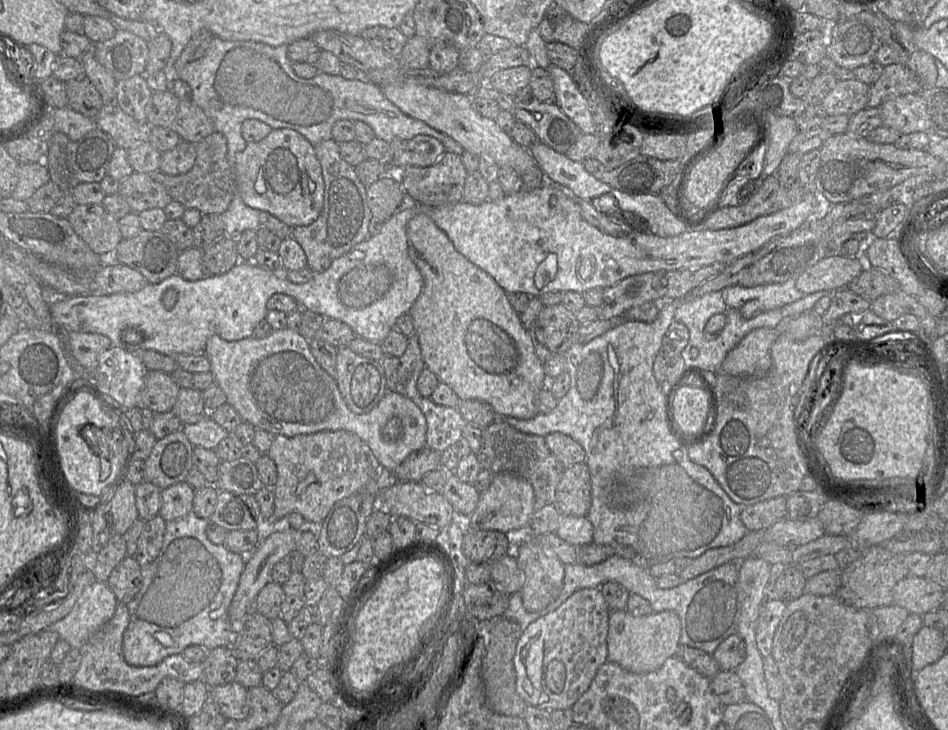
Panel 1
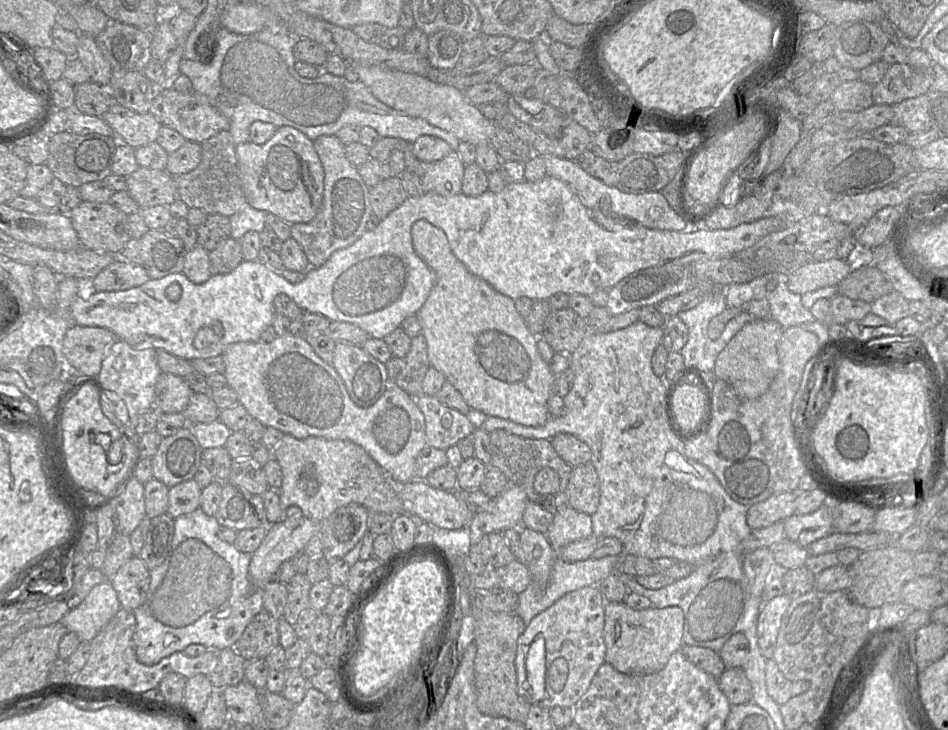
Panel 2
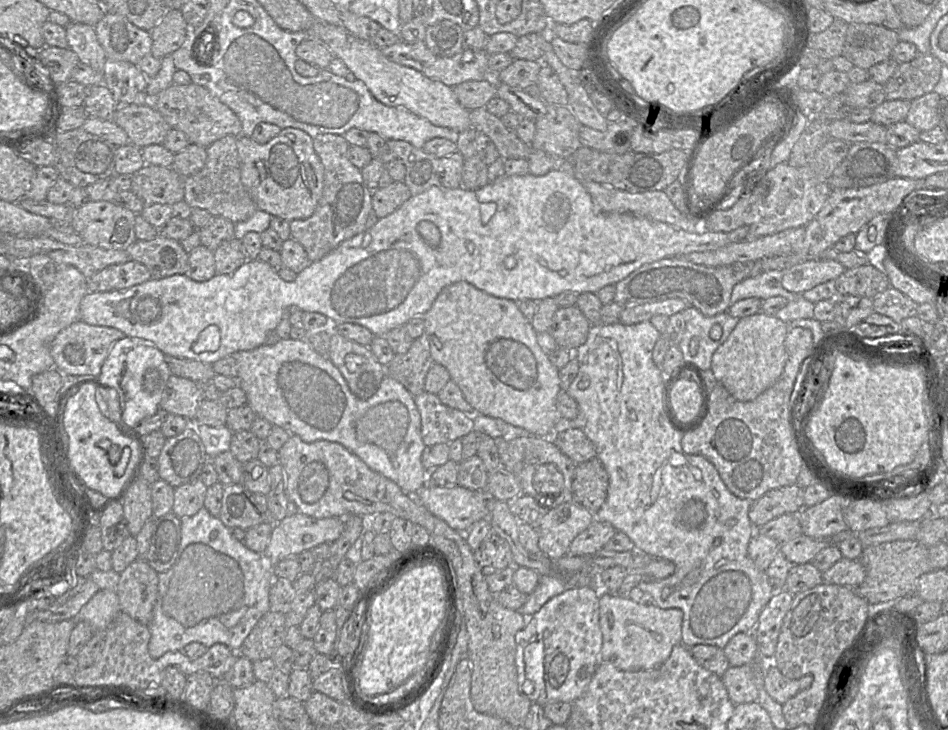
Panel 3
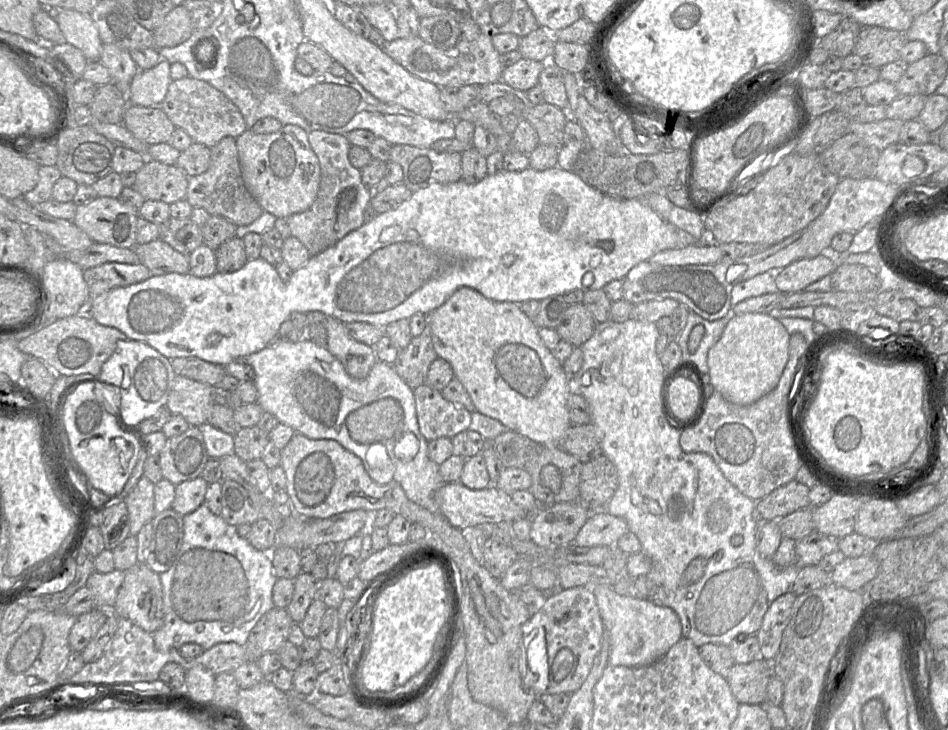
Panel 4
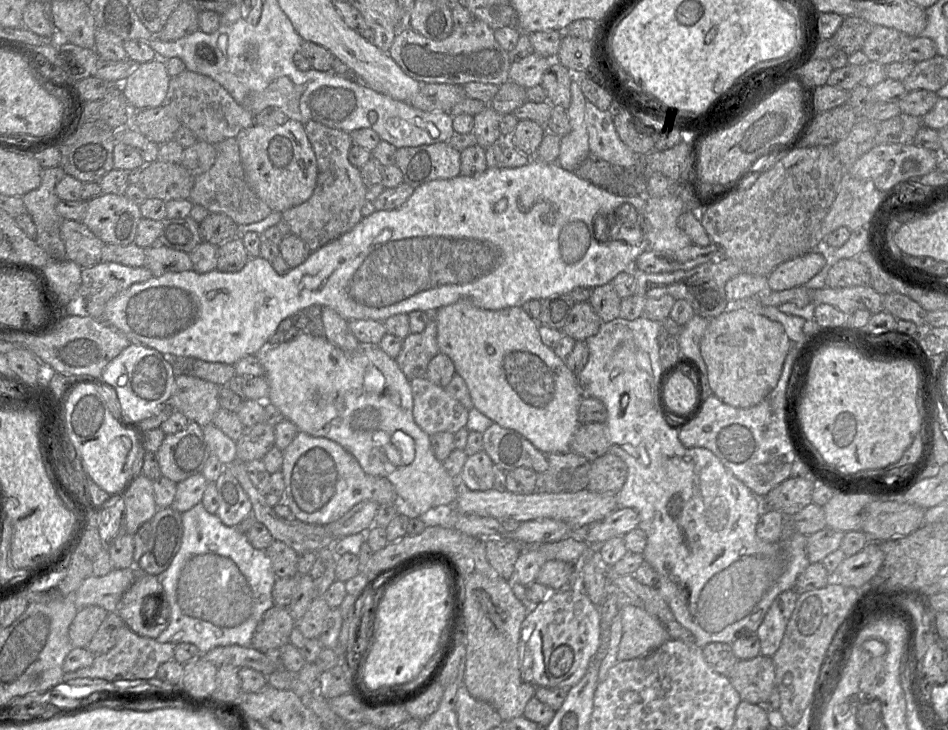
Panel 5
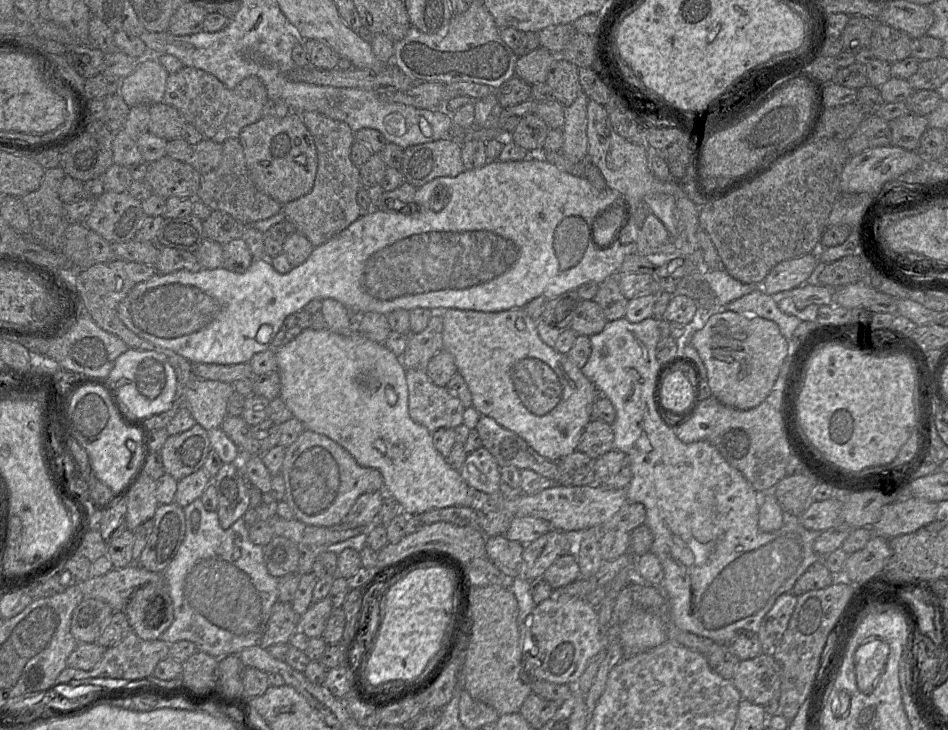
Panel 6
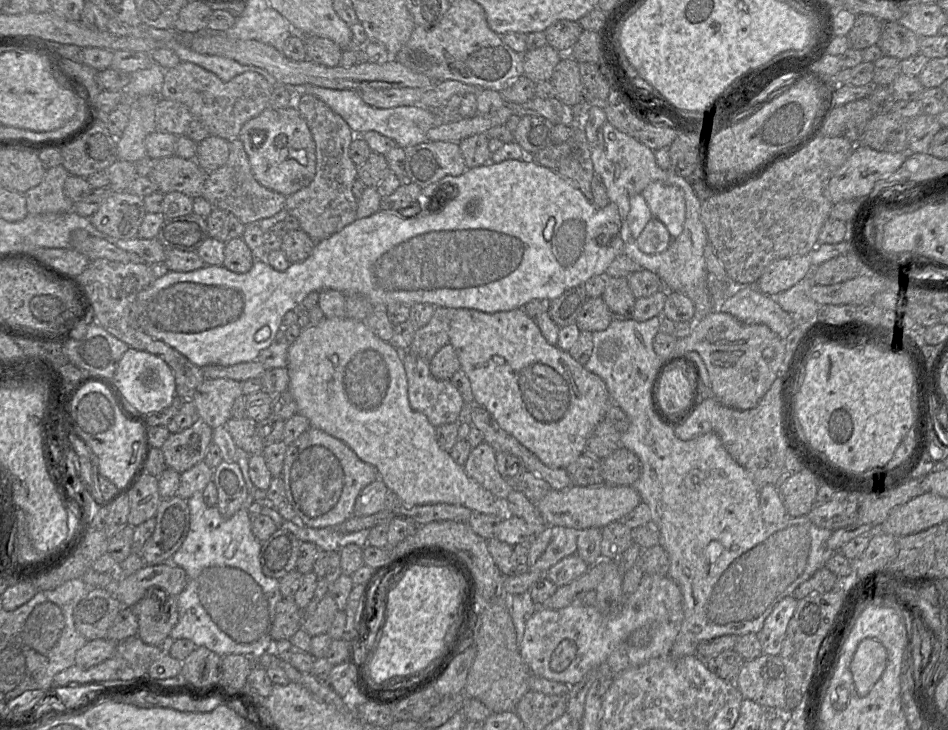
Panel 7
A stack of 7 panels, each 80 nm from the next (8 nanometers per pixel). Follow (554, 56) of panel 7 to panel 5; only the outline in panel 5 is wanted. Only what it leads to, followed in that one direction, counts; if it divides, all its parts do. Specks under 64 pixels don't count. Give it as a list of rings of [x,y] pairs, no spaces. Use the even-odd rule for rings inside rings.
[[[534,52],[519,61],[515,61],[511,63],[509,69],[509,81],[526,89],[539,85],[552,60]]]

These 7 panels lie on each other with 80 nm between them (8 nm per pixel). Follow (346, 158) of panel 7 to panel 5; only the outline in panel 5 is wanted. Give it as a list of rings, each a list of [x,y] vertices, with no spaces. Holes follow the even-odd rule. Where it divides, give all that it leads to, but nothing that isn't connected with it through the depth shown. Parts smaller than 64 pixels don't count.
[[[314,121],[305,124],[305,131],[317,159],[316,186],[307,201],[282,212],[282,218],[290,226],[292,234],[302,239],[313,252],[360,222],[368,188],[362,181],[360,169],[348,159],[353,145],[350,133]]]

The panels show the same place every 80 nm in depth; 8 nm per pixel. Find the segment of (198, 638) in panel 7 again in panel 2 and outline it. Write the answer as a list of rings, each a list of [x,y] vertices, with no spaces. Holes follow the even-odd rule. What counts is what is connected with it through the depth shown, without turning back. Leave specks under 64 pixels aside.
[[[201,508],[175,518],[170,555],[161,565],[149,570],[146,596],[133,611],[133,641],[136,657],[141,663],[154,665],[175,652],[184,651],[190,644],[202,644],[216,651],[234,648],[253,617],[263,610],[264,587],[254,586],[249,579],[251,554],[222,540],[220,528],[216,517],[207,515]]]

